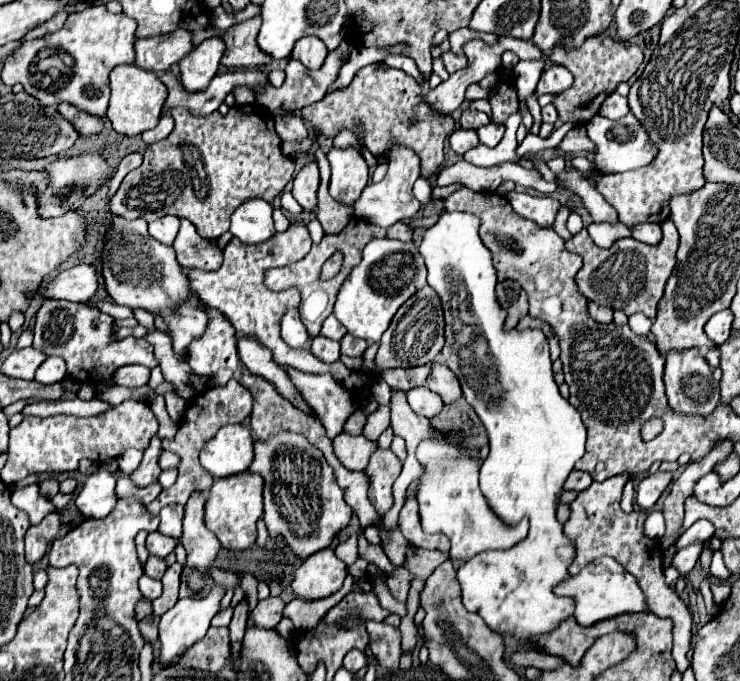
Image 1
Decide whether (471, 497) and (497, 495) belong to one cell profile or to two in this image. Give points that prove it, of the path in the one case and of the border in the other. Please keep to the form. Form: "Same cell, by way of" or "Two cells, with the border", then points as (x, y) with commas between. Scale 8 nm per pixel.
Two cells, with the border (528, 521), (527, 518), (523, 518), (518, 524), (507, 526), (490, 509), (489, 503), (484, 495), (482, 495), (479, 486), (480, 465)

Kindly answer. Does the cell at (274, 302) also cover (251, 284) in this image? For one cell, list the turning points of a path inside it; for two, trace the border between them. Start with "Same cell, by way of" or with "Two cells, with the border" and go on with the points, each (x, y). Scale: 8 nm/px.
Same cell, by way of (257, 303)

